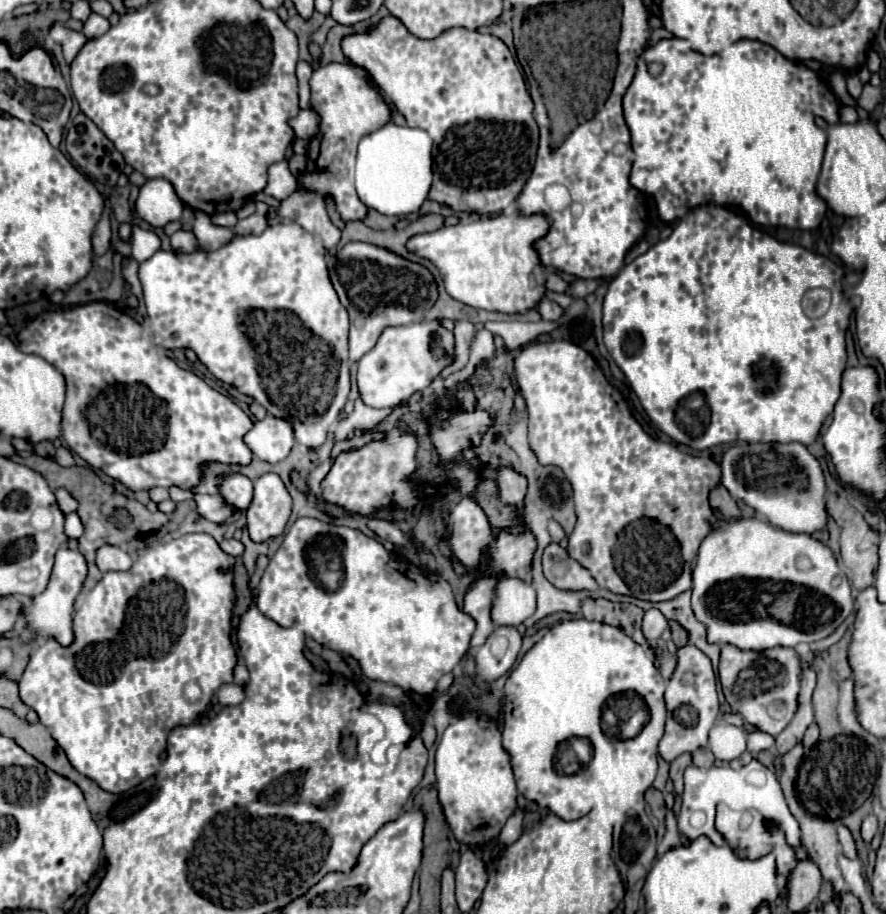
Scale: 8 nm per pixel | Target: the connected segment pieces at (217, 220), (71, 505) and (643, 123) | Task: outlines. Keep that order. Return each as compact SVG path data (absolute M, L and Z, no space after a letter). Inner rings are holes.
M223 212L223 214L213 214L211 222L217 226L225 226L225 228L233 228L237 224L237 216L235 212Z
M59 488L59 490L55 490L55 496L57 496L59 508L61 508L65 514L71 514L71 512L77 510L77 500L75 500L67 490Z
M671 38L671 40L661 40L655 46L649 46L637 60L637 72L627 88L627 94L623 98L623 110L625 110L625 122L631 130L631 142L633 142L633 172L631 172L631 184L643 192L655 198L657 202L657 212L659 218L666 223L679 220L687 210L693 210L697 206L703 206L707 202L721 204L721 206L731 206L731 208L741 208L743 214L757 226L769 228L769 226L785 226L785 228L799 228L799 230L811 230L819 226L821 218L825 216L825 202L817 196L815 184L817 176L821 170L823 162L823 152L825 152L825 142L827 142L827 126L833 126L837 122L837 108L839 102L835 94L817 78L817 74L803 64L791 62L785 56L781 56L775 48L761 44L757 40L739 40L737 44L721 50L719 54L705 56L689 48L685 40ZM649 62L661 62L663 70L659 76L651 76L647 72Z

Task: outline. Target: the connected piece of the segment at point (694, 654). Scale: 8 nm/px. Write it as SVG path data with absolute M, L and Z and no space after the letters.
M693 644L677 648L677 668L667 682L665 702L667 702L667 726L665 736L659 742L659 754L667 762L671 762L683 752L695 752L697 748L707 746L709 730L717 724L721 708L711 660Z

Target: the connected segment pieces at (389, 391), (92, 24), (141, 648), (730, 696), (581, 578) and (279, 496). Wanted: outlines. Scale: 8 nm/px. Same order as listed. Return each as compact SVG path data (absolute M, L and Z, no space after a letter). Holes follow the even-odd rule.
M439 320L385 328L379 342L359 360L357 386L361 400L371 408L393 408L431 384L453 358L453 336Z
M91 14L85 22L85 28L83 28L83 34L87 38L99 38L101 34L105 34L109 30L109 20L99 16L99 14Z
M201 532L181 536L177 540L171 540L169 544L153 546L133 562L133 568L129 572L107 572L97 582L97 586L85 596L85 600L81 602L81 606L73 614L73 636L75 636L75 640L69 646L61 646L55 638L49 638L43 644L39 644L39 648L31 654L31 660L29 660L25 672L19 680L21 700L37 712L39 722L49 730L53 740L61 746L61 750L69 758L71 766L79 774L93 780L97 786L101 786L103 790L113 792L113 794L127 792L127 790L139 786L149 776L157 774L157 770L161 768L161 760L163 760L163 754L165 754L165 744L167 744L169 732L173 728L181 726L181 724L191 724L207 708L215 690L221 684L233 682L233 670L237 666L237 652L235 652L233 642L231 642L231 628L233 628L231 618L233 618L233 608L235 608L233 564L235 564L235 558L225 554L219 548L219 544L213 540L213 536L201 534ZM187 682L199 684L203 694L197 702L189 702L185 698L185 684Z
M725 644L721 648L719 680L731 710L737 710L755 730L777 736L791 722L799 708L803 664L795 648L771 648L763 652L743 652Z
M551 544L543 552L543 572L545 578L561 590L597 590L595 578L577 560L569 558L567 550L559 544Z
M277 474L255 480L255 496L247 508L249 538L257 544L281 536L291 516L291 496Z

